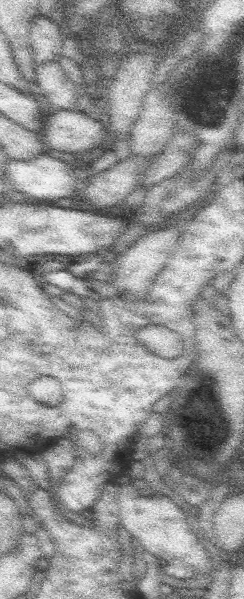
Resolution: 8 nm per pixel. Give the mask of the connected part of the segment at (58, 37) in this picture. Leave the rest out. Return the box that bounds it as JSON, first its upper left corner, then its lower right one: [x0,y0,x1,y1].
[29,16,65,66]

